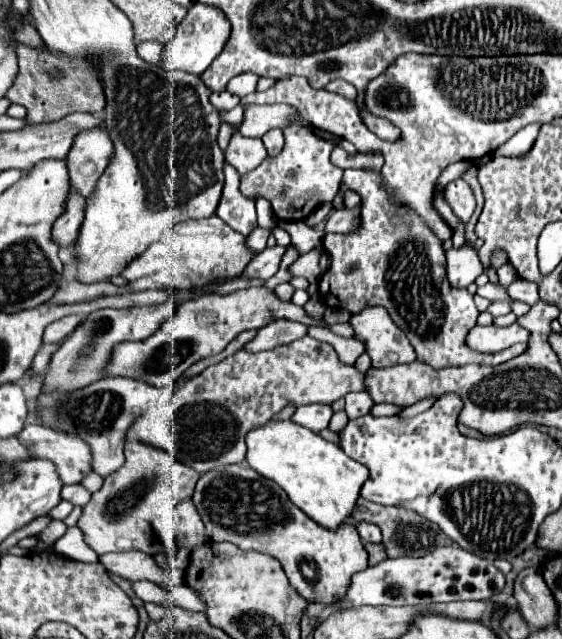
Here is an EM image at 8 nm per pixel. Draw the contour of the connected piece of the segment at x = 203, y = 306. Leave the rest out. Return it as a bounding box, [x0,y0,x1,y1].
[102,287,328,387]

